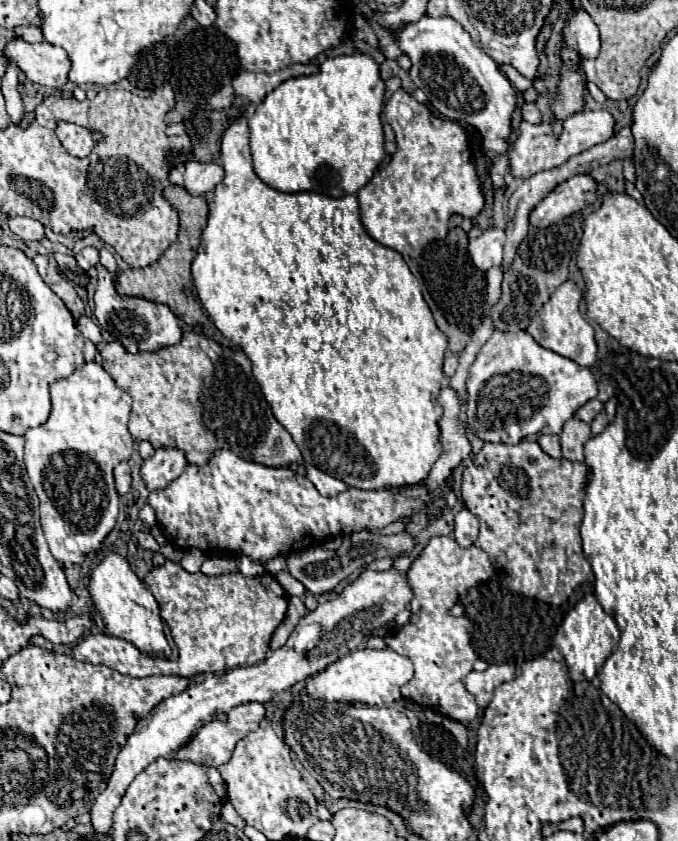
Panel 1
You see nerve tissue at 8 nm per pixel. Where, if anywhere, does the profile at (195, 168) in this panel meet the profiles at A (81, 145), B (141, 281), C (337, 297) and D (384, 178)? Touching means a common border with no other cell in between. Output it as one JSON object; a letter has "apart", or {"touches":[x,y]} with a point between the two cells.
{"A":"apart","B":{"touches":[190,192]},"C":{"touches":[223,175]},"D":"apart"}

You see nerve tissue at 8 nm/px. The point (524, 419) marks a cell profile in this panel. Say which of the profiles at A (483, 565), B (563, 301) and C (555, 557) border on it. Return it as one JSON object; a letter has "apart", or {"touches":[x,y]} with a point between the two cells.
{"A":"apart","B":{"touches":[556,352]},"C":{"touches":[510,443]}}

